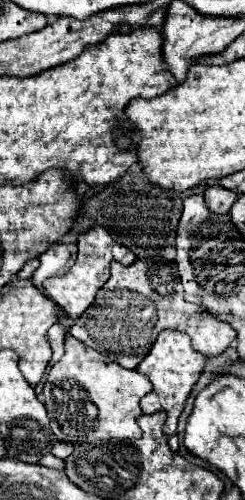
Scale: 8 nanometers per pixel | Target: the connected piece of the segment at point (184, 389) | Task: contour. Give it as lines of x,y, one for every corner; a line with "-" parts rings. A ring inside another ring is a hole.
163,330
157,336
155,344
151,346
149,354
137,366
137,372
145,374
153,384
153,390
141,398
141,410
145,414
165,410
167,412
167,426
175,432
177,418
181,416
185,400
187,400
193,384
197,382
203,366
205,366
205,356
191,348
191,340
187,334
183,334
179,330

